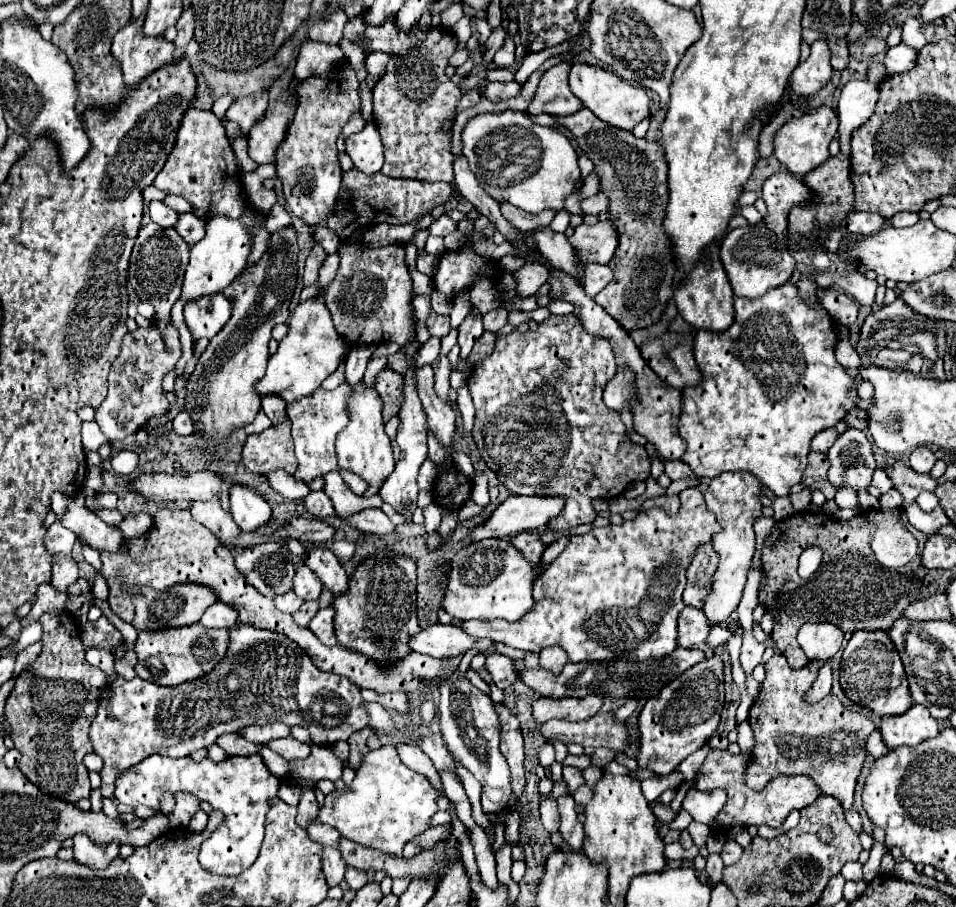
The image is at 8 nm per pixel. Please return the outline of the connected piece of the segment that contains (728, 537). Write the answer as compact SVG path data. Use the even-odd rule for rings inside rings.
M737 470L715 476L705 492L707 508L717 516L717 522L723 526L723 532L713 536L713 548L719 554L719 564L713 576L711 594L705 598L705 606L703 606L709 626L725 622L741 600L743 586L747 580L747 570L751 566L751 558L755 552L753 524L761 516L761 502L759 502L761 494L763 494L761 482L753 474L737 472Z

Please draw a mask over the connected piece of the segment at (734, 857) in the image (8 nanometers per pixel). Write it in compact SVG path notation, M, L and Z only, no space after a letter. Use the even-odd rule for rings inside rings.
M727 840L725 846L723 846L723 852L721 852L721 858L723 858L723 864L725 866L731 866L735 864L743 854L743 848L735 842L735 840Z

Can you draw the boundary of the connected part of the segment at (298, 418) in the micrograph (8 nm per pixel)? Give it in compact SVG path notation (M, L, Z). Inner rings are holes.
M345 382L341 386L337 386L335 390L319 388L319 392L313 392L313 396L305 396L293 404L287 404L287 412L293 422L291 432L293 432L293 440L295 440L295 456L299 460L299 468L295 472L295 478L309 482L315 476L323 476L323 474L335 470L343 476L343 480L351 488L351 492L361 496L365 492L365 488L369 488L369 484L365 484L365 480L361 480L361 476L341 470L337 464L337 452L335 452L335 438L349 422L349 416L345 412L345 404L347 404L349 394L351 394L351 388Z

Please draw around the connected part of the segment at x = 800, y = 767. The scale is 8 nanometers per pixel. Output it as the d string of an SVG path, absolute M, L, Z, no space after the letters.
M775 654L771 658L771 662L765 664L765 684L761 686L761 692L749 712L749 724L753 728L753 752L749 754L749 764L747 764L747 772L745 772L745 784L753 790L763 790L773 778L777 776L795 776L795 774L805 774L809 776L819 788L821 792L837 798L841 802L841 806L845 810L849 810L853 806L853 790L857 784L857 776L863 768L867 750L865 750L865 740L869 736L869 732L875 730L875 724L857 712L849 712L835 694L829 694L825 700L821 700L819 704L807 704L803 702L803 694L811 688L813 680L817 678L821 664L817 662L809 662L807 666L793 670L789 668L787 660L783 654Z

